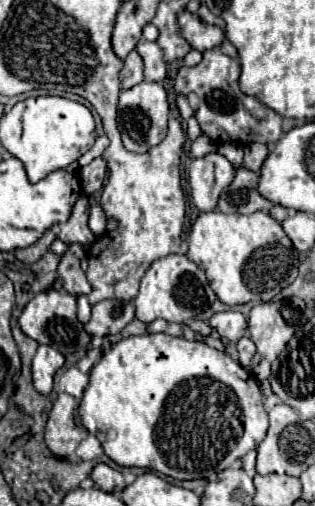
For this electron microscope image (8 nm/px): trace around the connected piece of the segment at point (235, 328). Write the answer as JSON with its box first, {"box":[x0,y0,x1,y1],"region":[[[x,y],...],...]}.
{"box":[209,311,247,341],"region":[[[223,311],[223,313],[215,313],[209,319],[209,325],[221,335],[227,337],[231,341],[239,341],[241,337],[247,335],[247,319],[243,313],[239,311]]]}

